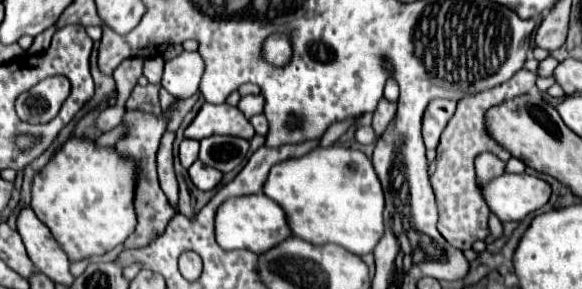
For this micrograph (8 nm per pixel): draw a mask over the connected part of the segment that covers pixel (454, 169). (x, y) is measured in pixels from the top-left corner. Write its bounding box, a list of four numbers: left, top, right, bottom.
[429,69,535,251]

